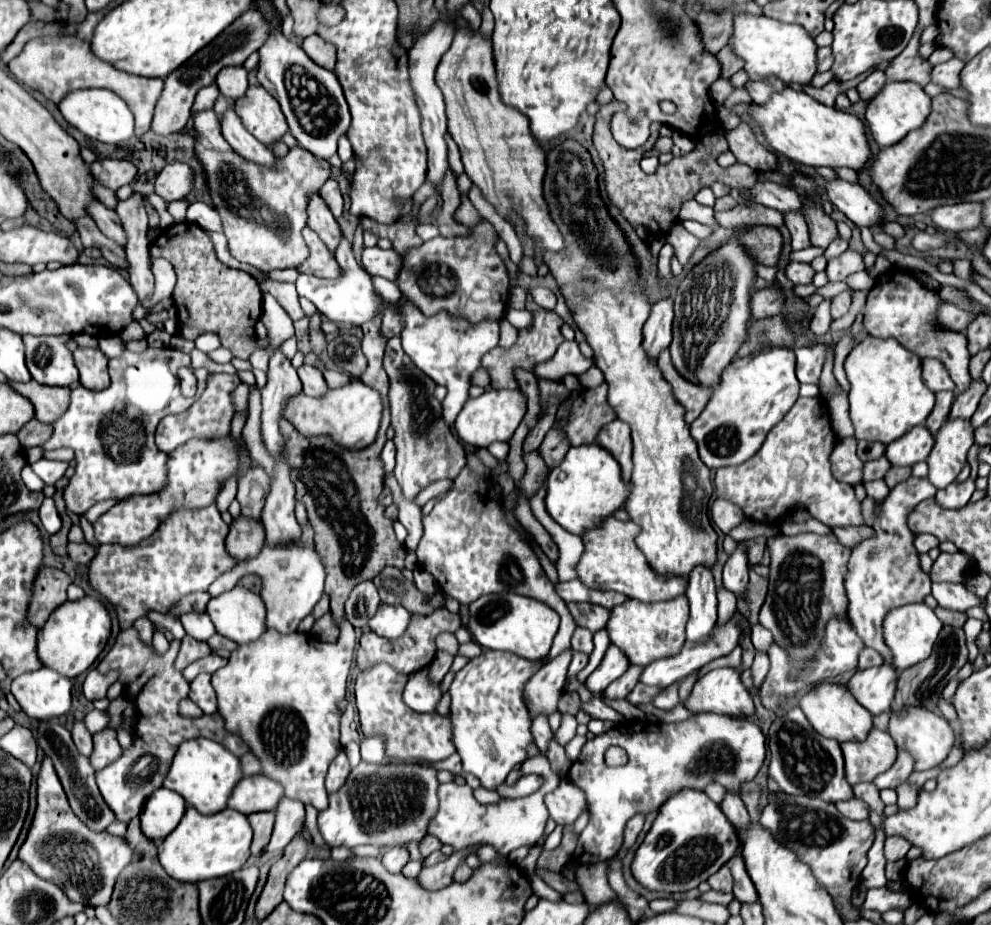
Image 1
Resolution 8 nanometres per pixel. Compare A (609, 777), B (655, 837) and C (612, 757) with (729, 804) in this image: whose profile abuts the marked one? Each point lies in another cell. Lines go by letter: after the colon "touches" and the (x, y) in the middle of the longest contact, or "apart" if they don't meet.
A: touches (734, 793)
B: touches (727, 818)
C: apart

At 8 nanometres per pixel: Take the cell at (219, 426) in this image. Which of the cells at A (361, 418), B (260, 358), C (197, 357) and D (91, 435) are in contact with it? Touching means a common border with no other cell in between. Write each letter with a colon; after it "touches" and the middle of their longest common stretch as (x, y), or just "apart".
A: apart
B: apart
C: touches (223, 373)
D: touches (161, 420)

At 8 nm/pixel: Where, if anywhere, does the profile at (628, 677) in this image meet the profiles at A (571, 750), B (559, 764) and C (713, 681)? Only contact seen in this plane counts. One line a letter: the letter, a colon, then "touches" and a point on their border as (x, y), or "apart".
A: apart
B: apart
C: apart

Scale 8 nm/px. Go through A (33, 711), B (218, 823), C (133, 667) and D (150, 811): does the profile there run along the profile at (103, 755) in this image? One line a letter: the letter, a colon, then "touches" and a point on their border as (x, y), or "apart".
A: apart
B: apart
C: touches (111, 762)
D: apart

